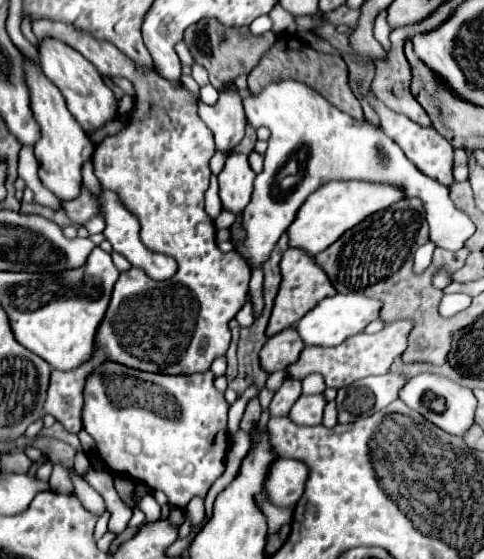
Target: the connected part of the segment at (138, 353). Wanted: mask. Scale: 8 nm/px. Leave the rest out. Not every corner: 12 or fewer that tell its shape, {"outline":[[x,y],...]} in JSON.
{"outline":[[32,23],[134,81],[92,155],[170,281],[120,273],[92,357],[208,371],[250,267],[204,211],[196,97],[66,23]]}

